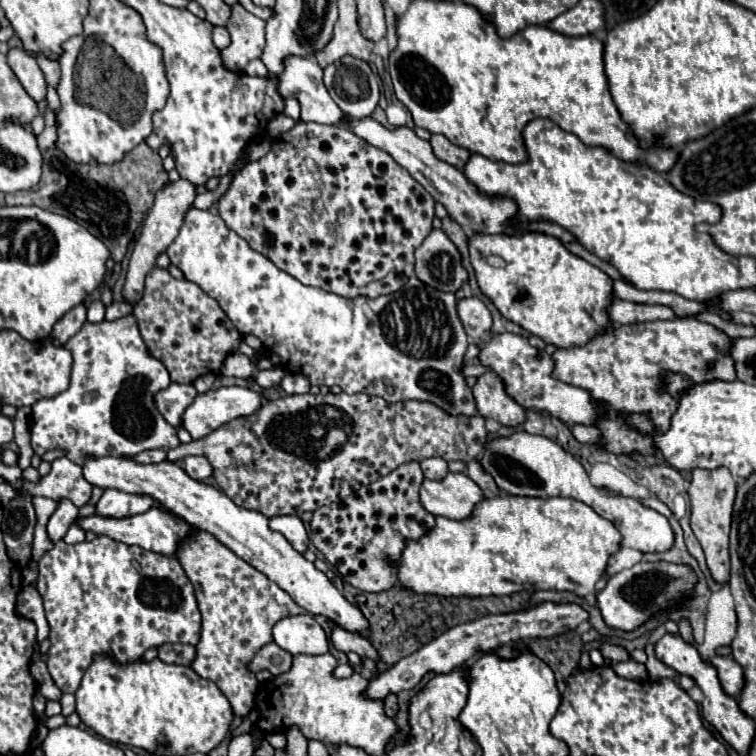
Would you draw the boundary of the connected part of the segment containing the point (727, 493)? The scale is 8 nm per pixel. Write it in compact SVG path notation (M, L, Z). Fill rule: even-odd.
M719 467L713 471L707 469L693 469L693 479L687 489L689 501L691 501L691 529L695 537L699 539L707 567L711 571L711 577L719 585L729 583L729 573L731 573L731 559L729 559L729 529L731 529L731 513L733 513L733 501L735 501L735 491L737 485L733 481L733 475L729 469ZM717 491L723 491L723 497L717 497Z

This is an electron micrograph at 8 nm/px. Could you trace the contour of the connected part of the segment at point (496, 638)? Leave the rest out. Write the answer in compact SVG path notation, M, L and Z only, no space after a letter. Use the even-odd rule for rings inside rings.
M547 601L547 603L541 603L541 605L529 607L525 611L485 615L485 617L479 617L475 621L455 625L455 627L447 629L441 637L433 639L429 645L421 647L417 653L411 653L409 657L403 657L391 669L373 675L369 679L367 689L365 689L365 699L379 701L379 699L385 699L391 693L399 693L403 689L413 689L427 671L449 673L449 671L453 671L453 669L457 669L465 663L475 661L477 657L481 657L481 653L493 651L499 645L513 645L513 643L529 639L529 637L559 635L559 633L565 633L569 629L575 629L579 623L583 623L587 619L589 619L589 613L577 603L551 603L551 601Z

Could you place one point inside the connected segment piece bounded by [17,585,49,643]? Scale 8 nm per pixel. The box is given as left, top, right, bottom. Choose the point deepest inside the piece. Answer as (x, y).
(29, 605)

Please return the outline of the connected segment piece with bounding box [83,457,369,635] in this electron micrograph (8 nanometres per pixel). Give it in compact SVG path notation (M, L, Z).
M85 457L83 477L91 485L101 489L115 487L125 493L139 493L153 497L159 505L183 517L187 523L209 531L235 555L239 555L243 561L247 561L249 565L265 573L271 581L275 581L281 589L285 589L295 599L295 603L307 609L309 613L323 615L349 631L359 631L361 635L369 635L369 627L363 613L335 589L335 585L327 579L325 573L315 569L311 561L307 561L301 553L297 553L281 533L269 529L269 521L265 515L235 505L219 489L191 479L177 463L163 461L157 465L143 465L119 457Z

